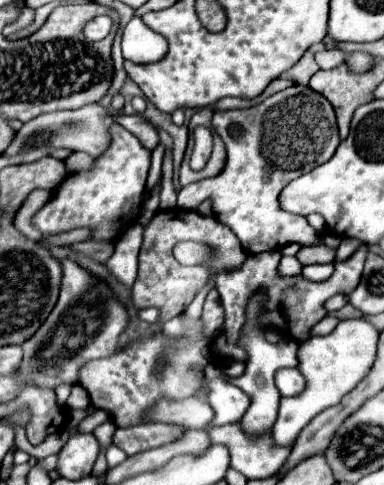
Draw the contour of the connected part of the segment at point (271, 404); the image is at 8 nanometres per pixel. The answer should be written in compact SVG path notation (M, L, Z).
M260 292L260 294L254 294L250 304L248 304L248 322L244 326L244 332L242 332L242 338L240 338L240 344L246 348L248 352L248 362L246 362L246 372L240 376L240 378L230 378L224 374L224 378L238 386L240 390L244 390L250 398L252 398L252 404L248 408L248 412L244 414L244 418L241 420L242 429L251 435L260 435L269 431L276 420L276 414L278 414L278 400L280 400L280 392L274 384L274 374L280 370L280 368L296 368L298 366L298 360L296 360L296 342L290 340L290 338L284 338L280 344L270 344L266 338L264 338L264 332L256 326L256 316L262 308L262 302L266 300L266 296Z

